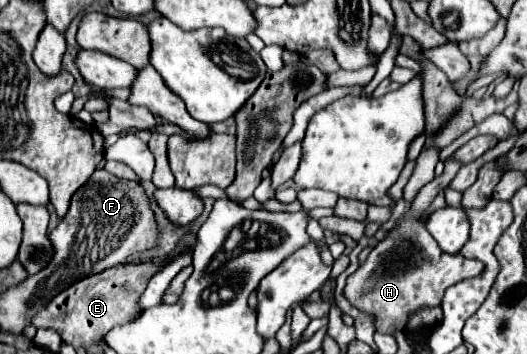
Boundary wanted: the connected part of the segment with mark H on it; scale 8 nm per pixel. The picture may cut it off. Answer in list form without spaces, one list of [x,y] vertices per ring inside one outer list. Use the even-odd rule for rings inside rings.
[[[449,161],[441,177],[427,183],[411,203],[411,209],[397,221],[397,225],[373,247],[367,261],[347,277],[347,285],[343,295],[347,301],[369,315],[373,319],[377,333],[393,335],[397,331],[407,329],[407,321],[413,313],[429,307],[439,307],[445,289],[461,279],[475,277],[483,271],[481,261],[465,259],[461,255],[449,255],[439,249],[429,231],[423,225],[423,217],[429,211],[431,201],[437,197],[441,189],[449,185],[449,181],[457,175],[459,163]]]

